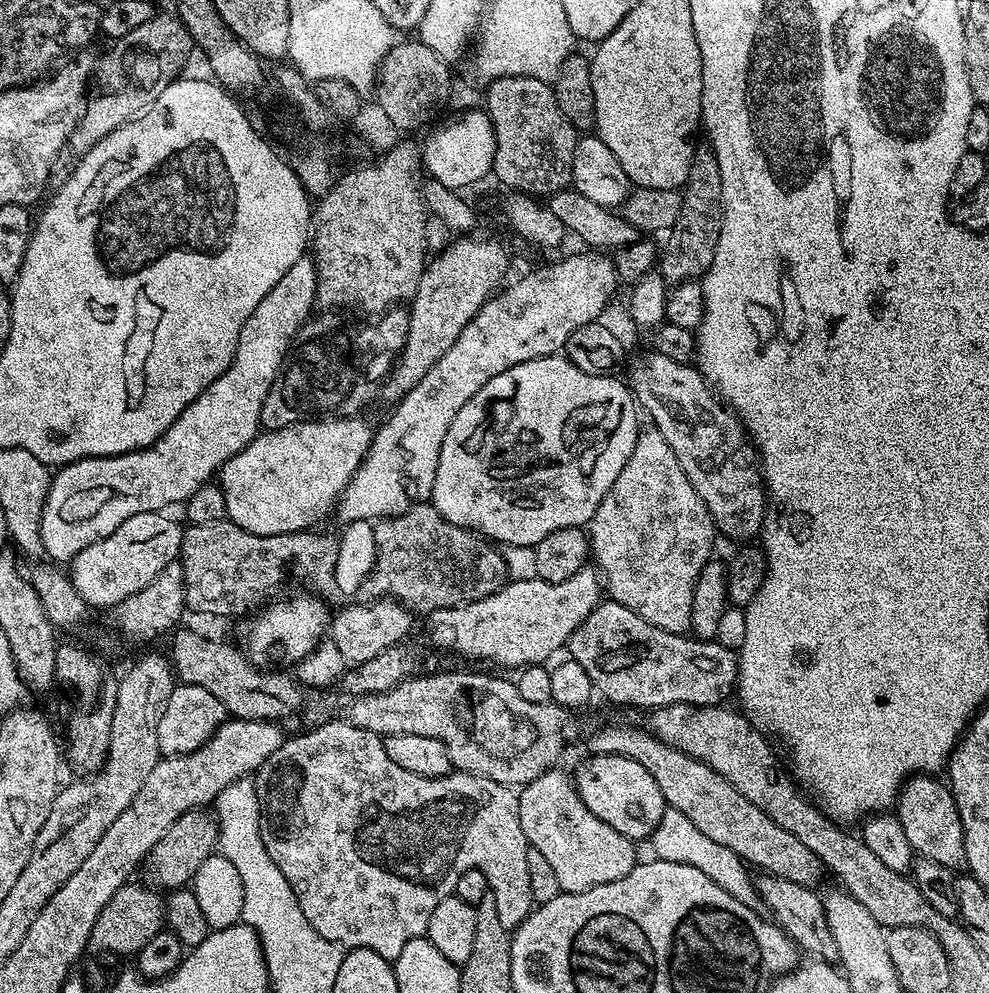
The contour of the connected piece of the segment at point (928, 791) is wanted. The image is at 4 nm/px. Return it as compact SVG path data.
M913 774L900 786L894 815L902 822L902 831L917 857L925 856L951 870L960 870L968 863L962 818L958 814L956 796L943 779L932 774Z

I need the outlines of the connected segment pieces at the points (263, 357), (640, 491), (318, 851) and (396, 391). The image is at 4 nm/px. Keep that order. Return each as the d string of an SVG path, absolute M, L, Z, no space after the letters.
M305 254L278 278L278 283L258 306L254 314L246 318L242 334L238 334L236 357L217 380L210 382L180 417L152 443L151 448L140 448L121 456L91 456L89 460L76 460L73 464L63 465L53 475L52 485L42 510L42 544L47 559L52 562L71 562L86 546L94 546L102 538L114 534L126 518L134 518L139 512L158 512L168 510L171 504L183 505L203 484L209 483L217 475L218 469L234 454L238 454L261 431L260 415L262 402L270 394L270 386L284 365L300 327L313 315L316 304L316 267L311 255Z
M654 426L637 431L636 445L622 466L622 474L614 478L614 486L602 498L594 518L586 528L590 541L590 556L602 577L602 588L607 599L634 610L638 618L646 618L654 626L667 632L687 633L690 629L690 606L698 574L708 560L713 559L712 543L718 540L710 510L698 498L698 490L690 486L690 478L678 466L674 450Z
M343 722L321 724L313 727L311 730L304 731L308 732L294 737L293 740L292 737L285 739L284 744L278 746L278 750L274 750L274 754L270 754L270 758L266 758L264 765L254 774L254 779L256 782L256 793L258 794L258 806L260 807L260 833L262 834L262 842L266 846L266 854L270 854L270 858L274 858L274 866L278 866L278 870L282 870L282 878L286 878L286 882L290 882L290 890L294 890L294 894L298 898L298 906L302 906L302 914L306 914L306 922L310 922L310 926L314 926L314 930L318 930L318 934L322 934L322 938L339 944L341 949L344 950L351 950L353 948L374 950L374 954L386 958L389 962L394 962L398 958L398 954L402 954L402 949L406 947L406 942L410 942L414 938L427 933L430 914L434 914L434 906L438 906L438 902L442 902L442 898L455 893L458 878L462 878L462 874L466 874L466 870L474 870L475 868L482 870L482 874L486 874L488 891L495 898L496 905L498 906L498 918L502 918L502 922L508 929L516 929L532 913L534 905L532 903L532 895L530 894L530 873L528 873L526 867L526 850L530 845L526 834L522 834L522 822L518 818L519 795L509 785L499 784L485 776L475 776L469 772L461 772L459 770L453 770L446 773L445 776L439 776L438 778L426 778L422 774L410 774L410 770L402 770L402 766L398 766L398 762L390 762L390 754L386 754L384 741L381 737L375 736L370 730L362 730L358 726L350 726Z
M464 234L453 239L456 240L453 244L446 245L433 260L431 257L425 263L418 290L410 301L406 342L400 347L400 355L382 385L382 396L391 402L398 402L407 392L414 390L422 378L426 378L426 370L430 370L430 366L454 346L458 334L462 334L474 314L482 310L484 301L505 283L508 252L503 242L480 235Z

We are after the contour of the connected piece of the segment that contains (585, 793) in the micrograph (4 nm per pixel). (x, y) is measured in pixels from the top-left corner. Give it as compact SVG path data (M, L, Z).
M625 756L587 757L574 771L574 783L582 802L586 802L586 810L602 822L614 826L618 834L633 842L647 841L658 826L666 807L662 798L662 790L658 790L658 782L650 778L650 770L646 766L638 766Z

